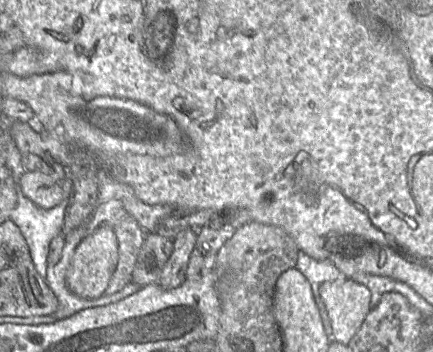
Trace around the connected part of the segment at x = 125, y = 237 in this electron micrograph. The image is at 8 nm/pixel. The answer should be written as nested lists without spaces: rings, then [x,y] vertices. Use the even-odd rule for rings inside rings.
[[[129,214],[116,223],[113,230],[118,240],[119,259],[105,290],[106,295],[114,294],[132,282],[132,273],[147,234]]]

